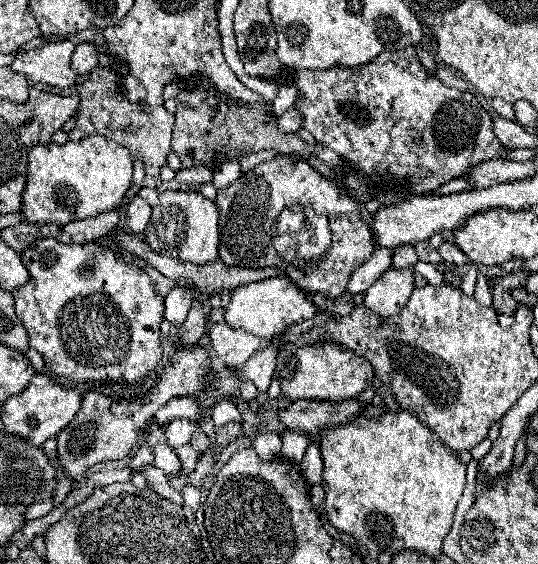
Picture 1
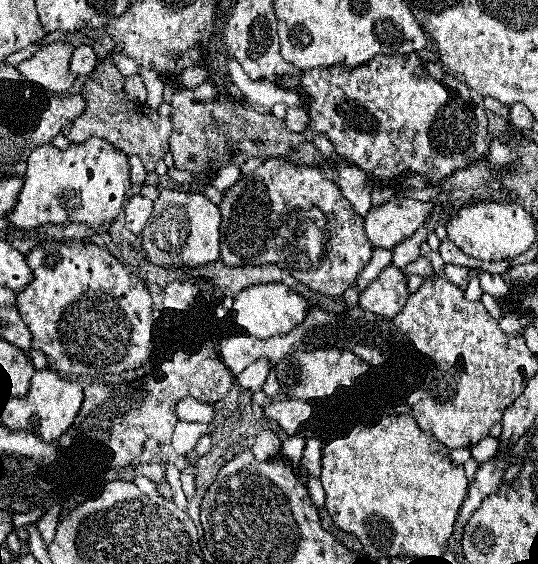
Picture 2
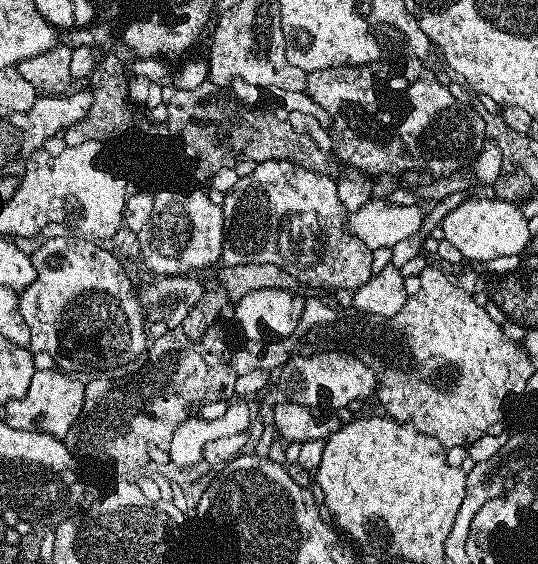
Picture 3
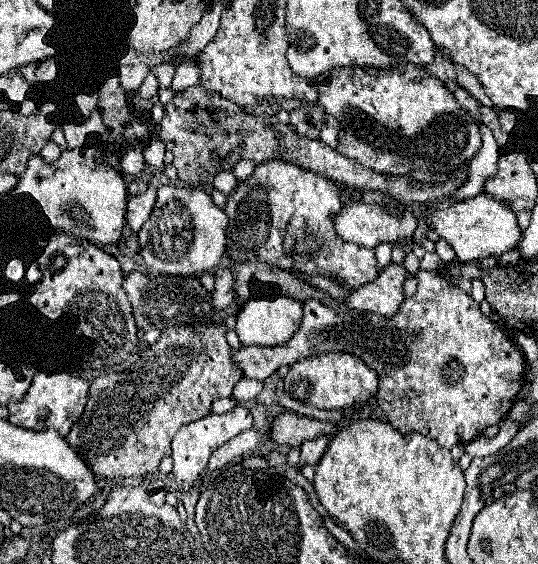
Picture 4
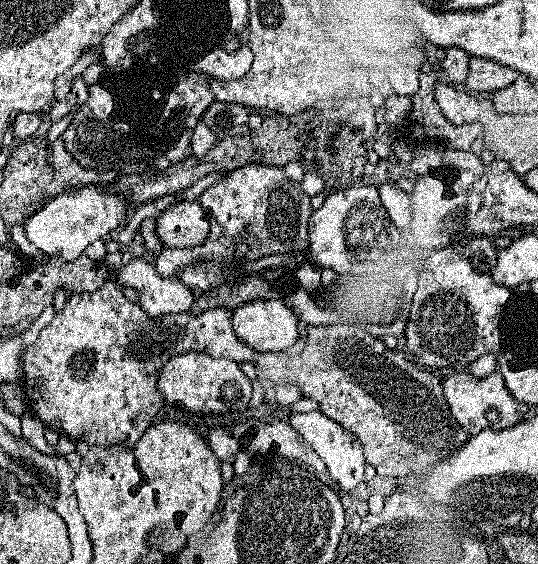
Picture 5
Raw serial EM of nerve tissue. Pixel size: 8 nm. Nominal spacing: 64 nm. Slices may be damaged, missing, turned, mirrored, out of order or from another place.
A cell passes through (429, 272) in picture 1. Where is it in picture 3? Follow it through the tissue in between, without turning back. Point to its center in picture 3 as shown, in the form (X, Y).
(414, 268)

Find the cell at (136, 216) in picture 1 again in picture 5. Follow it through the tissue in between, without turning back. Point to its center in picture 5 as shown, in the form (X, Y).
(398, 205)

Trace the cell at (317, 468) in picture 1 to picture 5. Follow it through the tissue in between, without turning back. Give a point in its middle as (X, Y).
(221, 442)

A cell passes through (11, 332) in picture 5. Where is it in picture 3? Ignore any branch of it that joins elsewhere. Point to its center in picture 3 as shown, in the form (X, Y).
(529, 298)

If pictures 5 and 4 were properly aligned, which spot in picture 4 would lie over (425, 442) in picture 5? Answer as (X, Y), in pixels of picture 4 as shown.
(112, 442)

